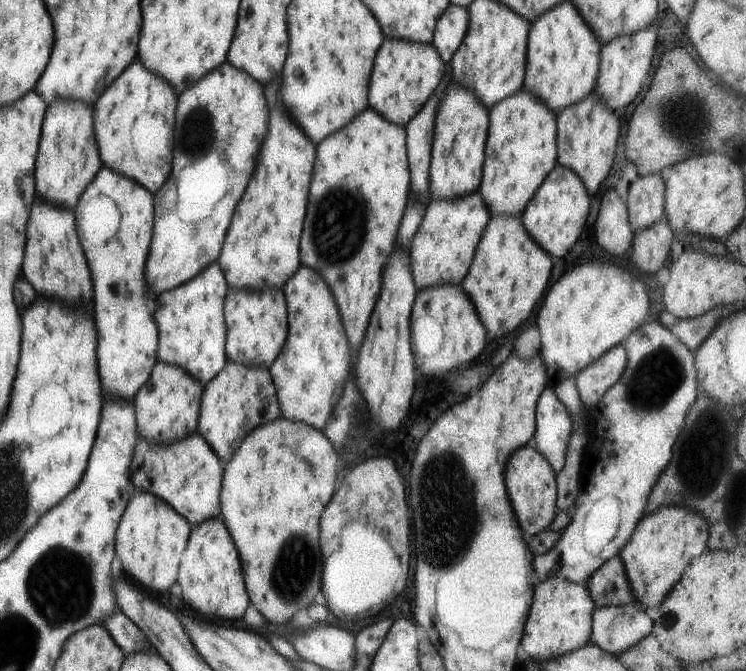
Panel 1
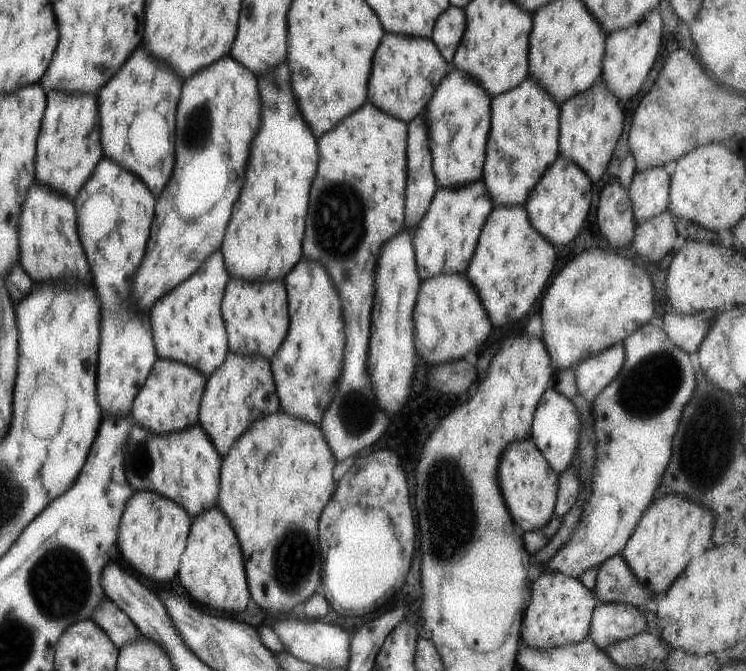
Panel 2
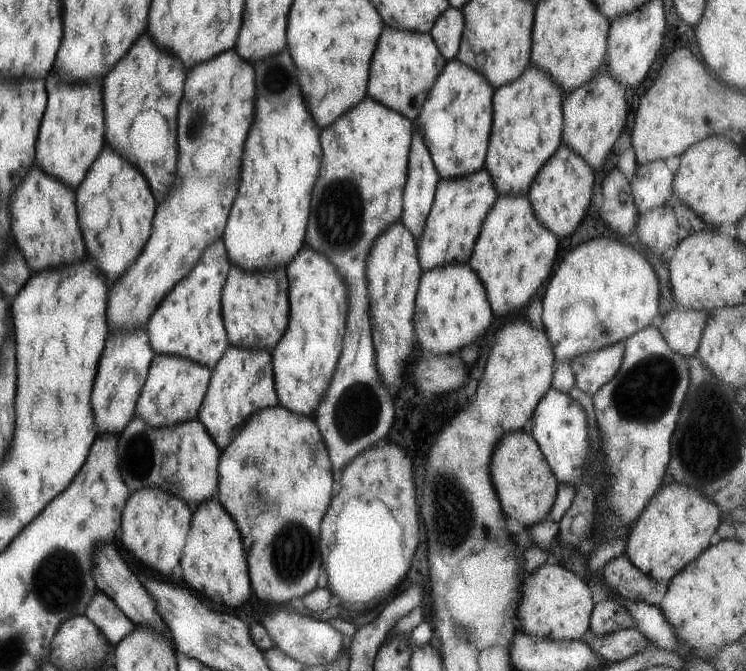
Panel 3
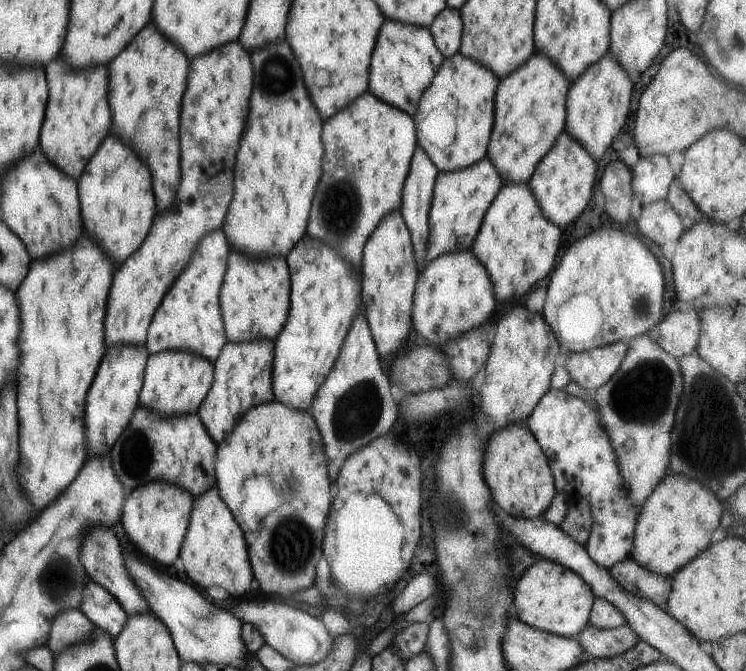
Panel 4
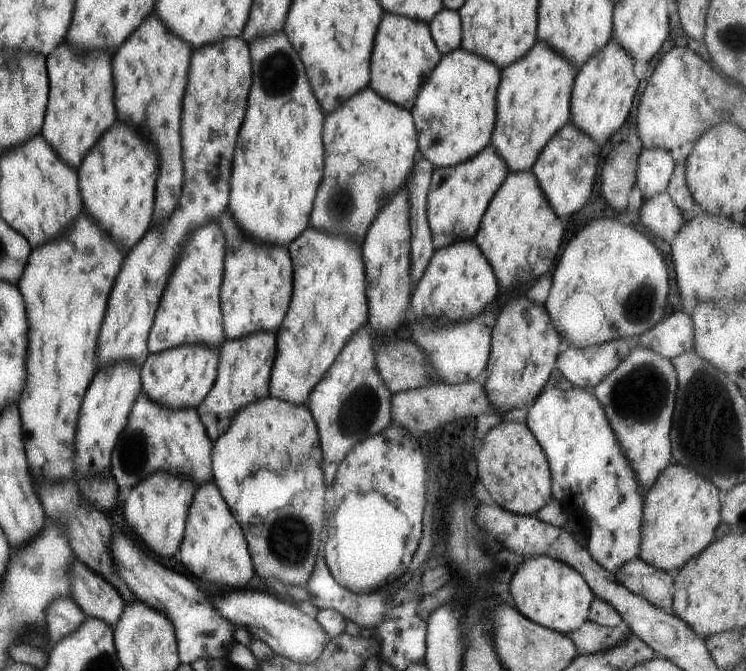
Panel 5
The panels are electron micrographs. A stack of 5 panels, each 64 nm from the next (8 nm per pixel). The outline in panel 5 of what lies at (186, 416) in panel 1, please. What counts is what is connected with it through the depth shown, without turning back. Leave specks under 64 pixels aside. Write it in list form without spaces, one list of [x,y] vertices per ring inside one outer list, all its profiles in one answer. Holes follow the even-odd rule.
[[[195,342],[192,345],[181,345],[178,347],[173,347],[170,349],[162,350],[161,352],[158,352],[158,353],[149,353],[145,357],[145,360],[142,362],[142,365],[139,368],[139,371],[140,371],[140,392],[143,393],[150,401],[153,401],[155,404],[161,405],[162,407],[167,407],[170,409],[195,409],[196,406],[202,401],[202,398],[205,398],[205,395],[209,392],[209,389],[211,388],[211,385],[213,384],[214,378],[216,377],[217,365],[218,365],[218,350],[219,349],[220,349],[220,345],[218,345],[217,349],[214,349],[213,347],[210,347],[209,345],[202,345],[200,342]]]

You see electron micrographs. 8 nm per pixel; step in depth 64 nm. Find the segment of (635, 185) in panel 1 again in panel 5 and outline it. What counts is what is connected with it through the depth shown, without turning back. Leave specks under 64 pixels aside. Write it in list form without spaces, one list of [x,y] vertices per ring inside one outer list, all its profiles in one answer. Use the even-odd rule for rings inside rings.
[[[657,148],[639,152],[636,158],[636,183],[643,200],[667,189],[674,168],[670,152]]]

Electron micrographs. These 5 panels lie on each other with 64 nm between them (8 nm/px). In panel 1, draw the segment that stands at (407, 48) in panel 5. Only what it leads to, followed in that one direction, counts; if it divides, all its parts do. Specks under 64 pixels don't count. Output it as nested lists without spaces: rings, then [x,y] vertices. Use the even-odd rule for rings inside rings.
[[[385,38],[373,60],[369,80],[369,106],[385,120],[404,127],[424,105],[440,78],[448,70],[432,44]]]

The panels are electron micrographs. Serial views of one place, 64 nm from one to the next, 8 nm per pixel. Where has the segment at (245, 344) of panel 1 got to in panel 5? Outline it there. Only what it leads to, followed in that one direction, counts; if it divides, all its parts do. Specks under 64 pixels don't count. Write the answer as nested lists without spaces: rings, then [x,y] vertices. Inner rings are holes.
[[[223,214],[219,218],[219,224],[225,234],[225,272],[223,272],[219,293],[224,338],[227,340],[242,339],[244,336],[259,331],[275,334],[288,309],[293,286],[291,262],[287,256],[287,248],[255,246],[255,244],[247,242],[245,238],[241,238],[241,232],[235,228],[235,224],[231,222],[231,218],[227,214]]]

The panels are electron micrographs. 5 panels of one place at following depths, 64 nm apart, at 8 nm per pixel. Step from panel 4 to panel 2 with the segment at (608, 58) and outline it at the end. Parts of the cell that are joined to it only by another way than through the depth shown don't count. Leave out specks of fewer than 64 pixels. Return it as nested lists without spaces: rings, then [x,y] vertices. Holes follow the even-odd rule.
[[[600,76],[587,90],[572,96],[559,106],[558,154],[584,171],[592,184],[603,176],[611,160],[615,142],[623,132],[620,106],[621,103],[612,91],[600,81]]]

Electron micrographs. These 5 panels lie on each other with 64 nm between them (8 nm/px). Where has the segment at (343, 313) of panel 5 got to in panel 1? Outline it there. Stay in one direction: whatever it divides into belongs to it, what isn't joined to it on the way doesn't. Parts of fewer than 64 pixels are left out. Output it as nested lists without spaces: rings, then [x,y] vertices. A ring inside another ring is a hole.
[[[299,266],[283,286],[283,296],[287,308],[287,338],[267,372],[272,378],[281,416],[290,421],[304,422],[321,431],[350,374],[352,348],[348,338],[345,338],[345,329],[333,296],[313,270]]]

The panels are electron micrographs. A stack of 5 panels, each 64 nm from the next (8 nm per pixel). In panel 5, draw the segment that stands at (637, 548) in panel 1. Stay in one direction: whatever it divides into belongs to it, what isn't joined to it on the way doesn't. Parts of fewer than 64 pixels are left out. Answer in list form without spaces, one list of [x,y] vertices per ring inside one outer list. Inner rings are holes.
[[[665,466],[644,496],[637,558],[653,568],[670,572],[685,564],[691,556],[699,554],[711,542],[719,524],[720,498],[721,492],[703,476],[681,466]]]

